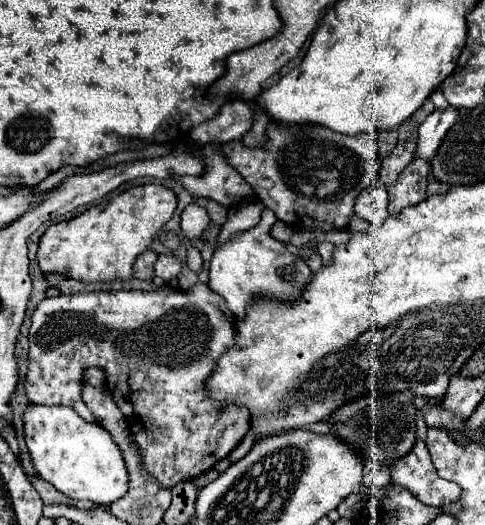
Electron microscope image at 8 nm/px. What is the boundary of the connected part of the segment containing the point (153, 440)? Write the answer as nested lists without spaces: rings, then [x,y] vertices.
[[[197,282],[187,290],[99,290],[45,298],[35,308],[29,330],[27,398],[31,404],[69,406],[83,420],[95,422],[91,410],[81,400],[81,384],[83,372],[89,366],[103,368],[107,372],[107,388],[131,426],[131,438],[139,446],[143,466],[163,488],[173,488],[177,482],[193,480],[211,470],[219,460],[227,458],[249,432],[247,408],[231,404],[225,410],[219,410],[211,404],[205,390],[205,380],[215,368],[215,358],[233,344],[233,324],[235,314],[227,308],[227,302],[203,282]]]

